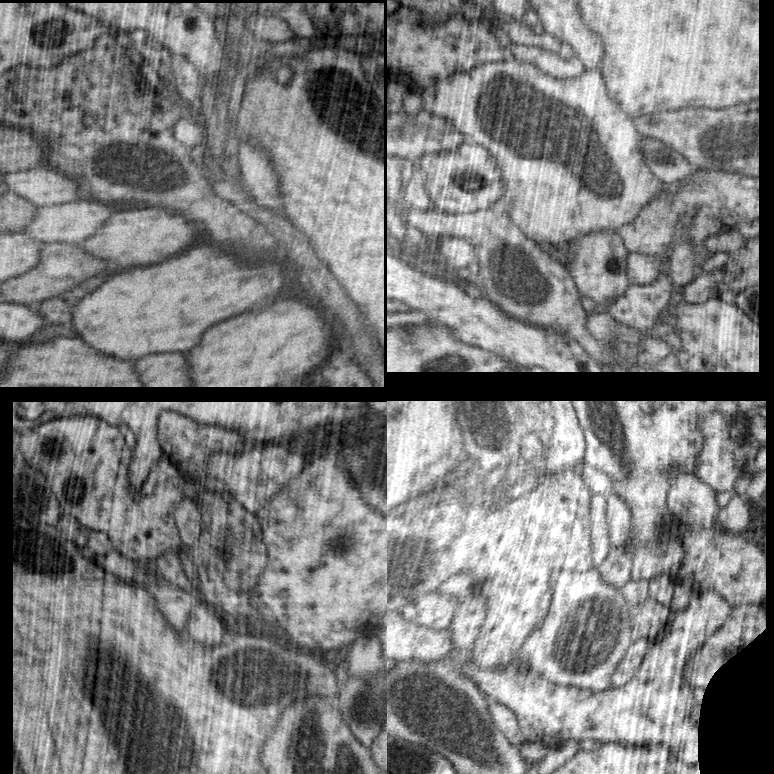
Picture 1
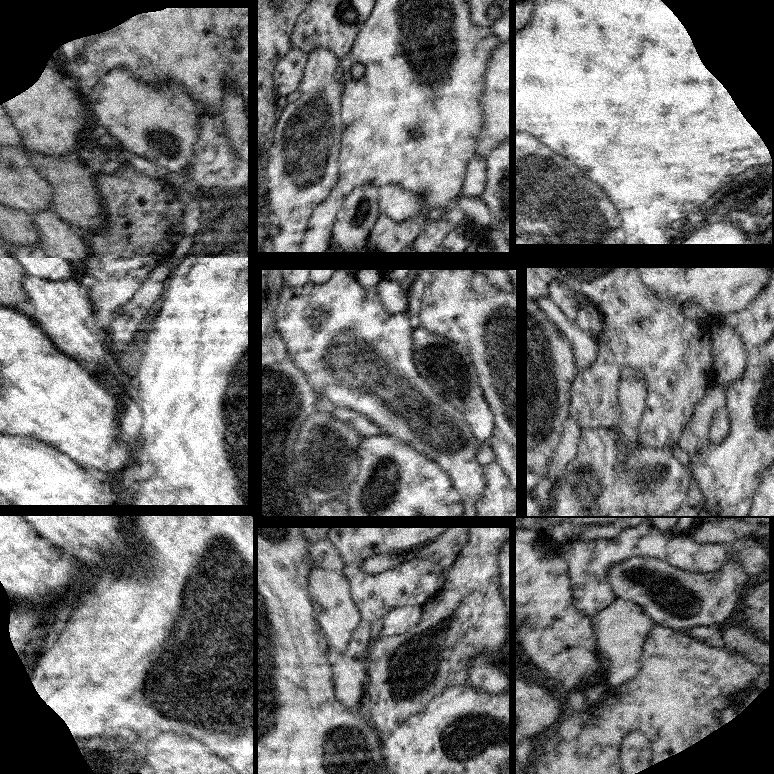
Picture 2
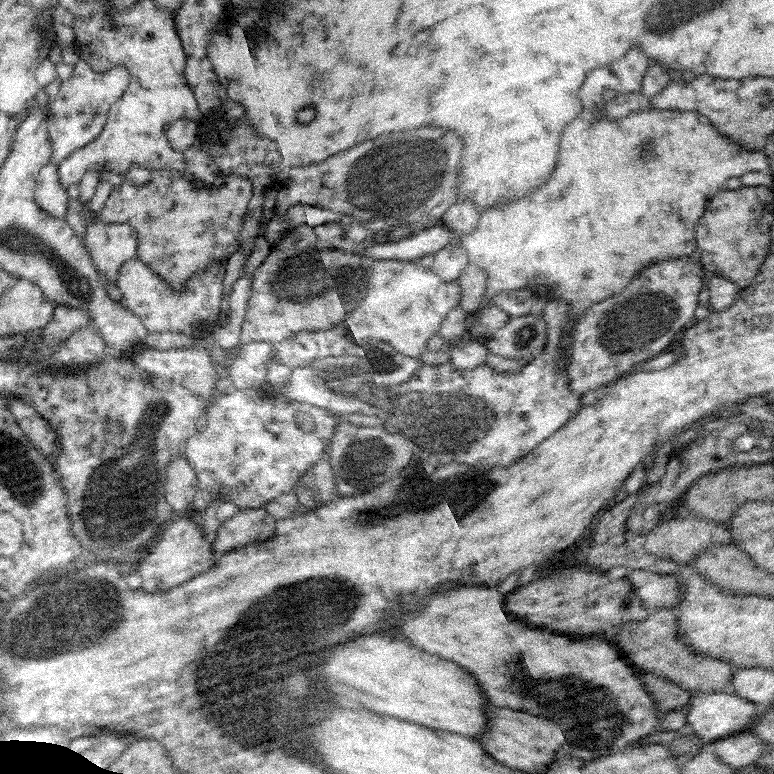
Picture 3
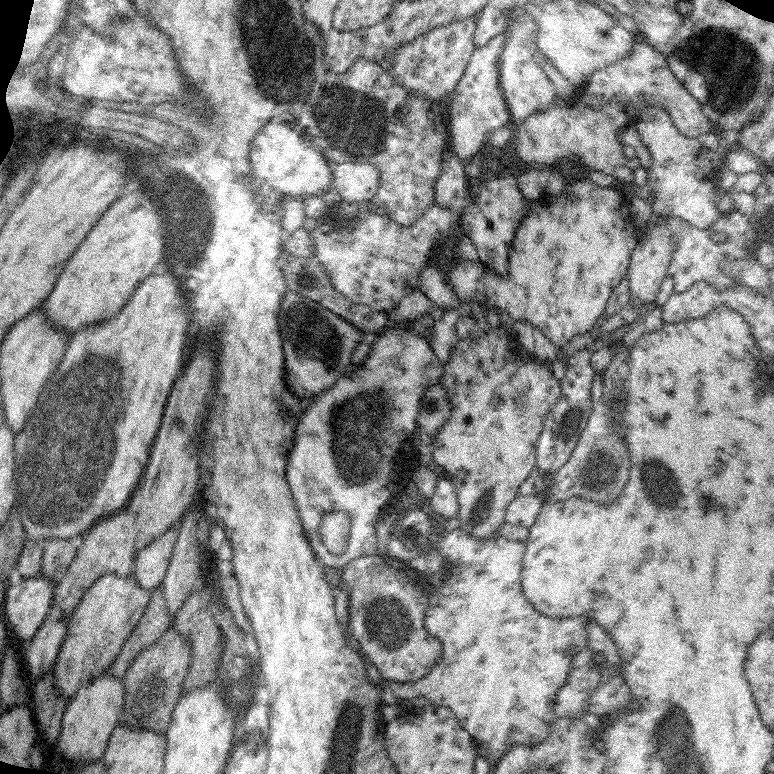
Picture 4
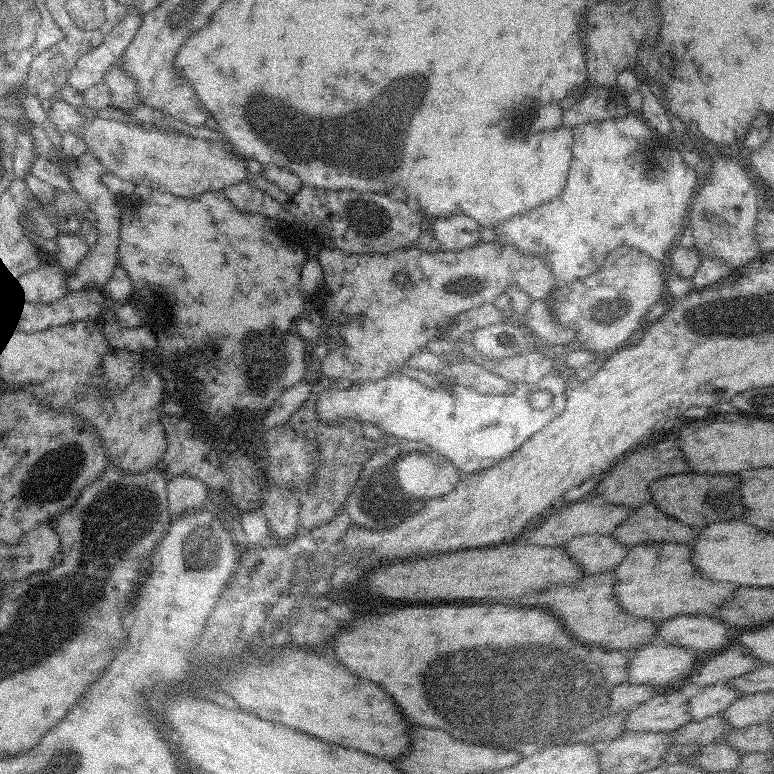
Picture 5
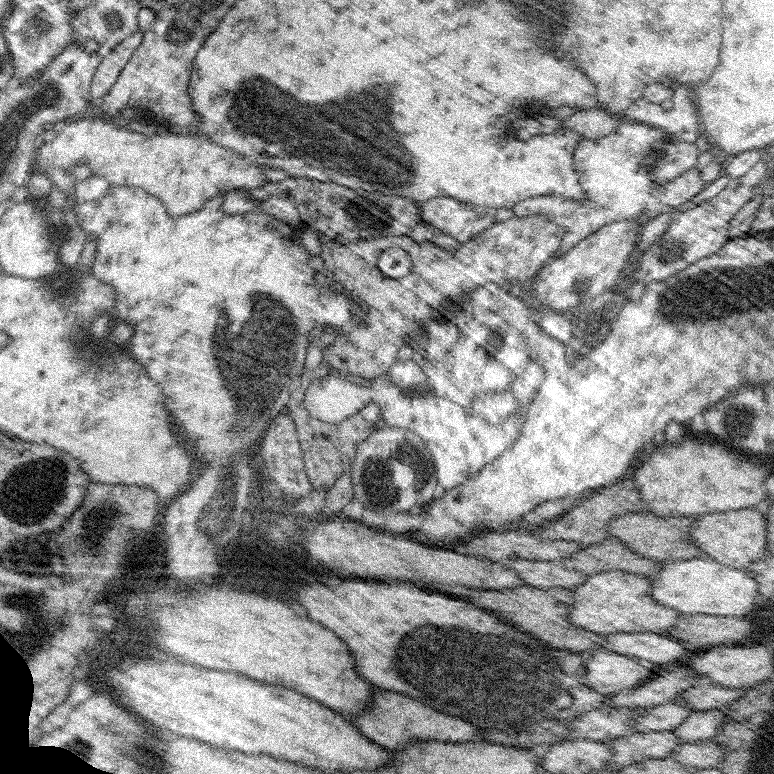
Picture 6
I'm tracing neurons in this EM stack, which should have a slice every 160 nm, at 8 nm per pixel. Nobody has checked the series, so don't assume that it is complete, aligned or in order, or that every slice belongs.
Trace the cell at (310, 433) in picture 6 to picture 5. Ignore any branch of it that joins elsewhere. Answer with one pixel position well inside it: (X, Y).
(342, 447)

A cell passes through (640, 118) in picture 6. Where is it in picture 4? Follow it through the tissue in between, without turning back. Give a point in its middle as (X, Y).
(568, 752)

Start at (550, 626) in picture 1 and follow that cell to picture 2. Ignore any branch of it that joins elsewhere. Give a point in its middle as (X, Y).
(643, 486)

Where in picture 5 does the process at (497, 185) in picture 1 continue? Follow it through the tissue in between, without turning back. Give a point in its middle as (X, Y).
(731, 196)

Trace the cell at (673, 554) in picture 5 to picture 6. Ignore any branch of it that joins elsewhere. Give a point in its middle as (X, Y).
(612, 602)

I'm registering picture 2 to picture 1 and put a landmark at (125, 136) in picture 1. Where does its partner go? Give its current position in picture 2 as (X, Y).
(122, 255)

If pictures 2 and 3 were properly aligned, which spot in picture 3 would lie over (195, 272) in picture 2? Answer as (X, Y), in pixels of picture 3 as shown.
(606, 472)

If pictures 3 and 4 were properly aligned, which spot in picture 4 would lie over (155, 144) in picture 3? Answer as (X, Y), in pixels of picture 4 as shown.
(645, 257)

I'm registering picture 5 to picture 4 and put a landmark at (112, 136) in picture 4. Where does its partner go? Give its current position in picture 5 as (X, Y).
(226, 757)

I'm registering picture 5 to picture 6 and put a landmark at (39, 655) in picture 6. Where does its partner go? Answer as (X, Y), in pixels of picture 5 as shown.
(29, 657)

